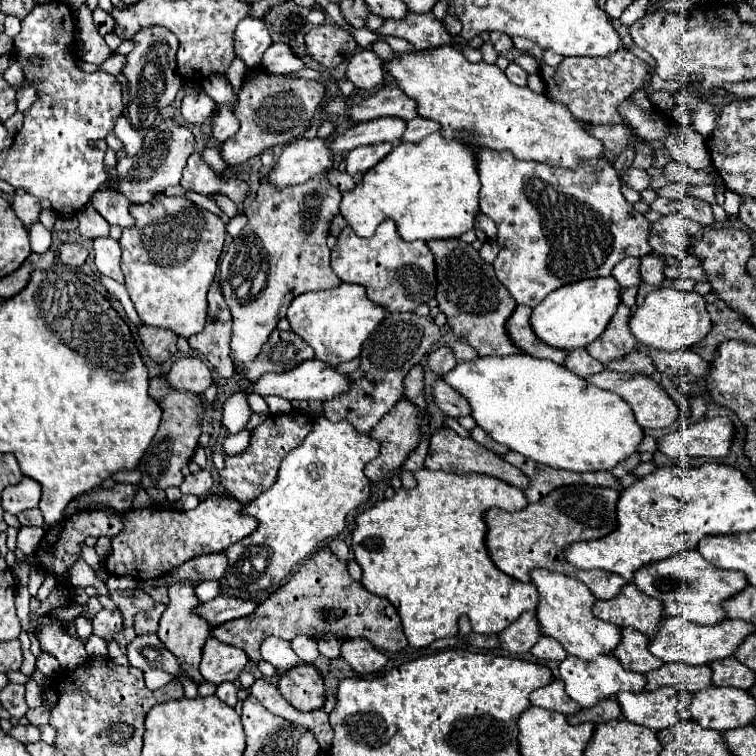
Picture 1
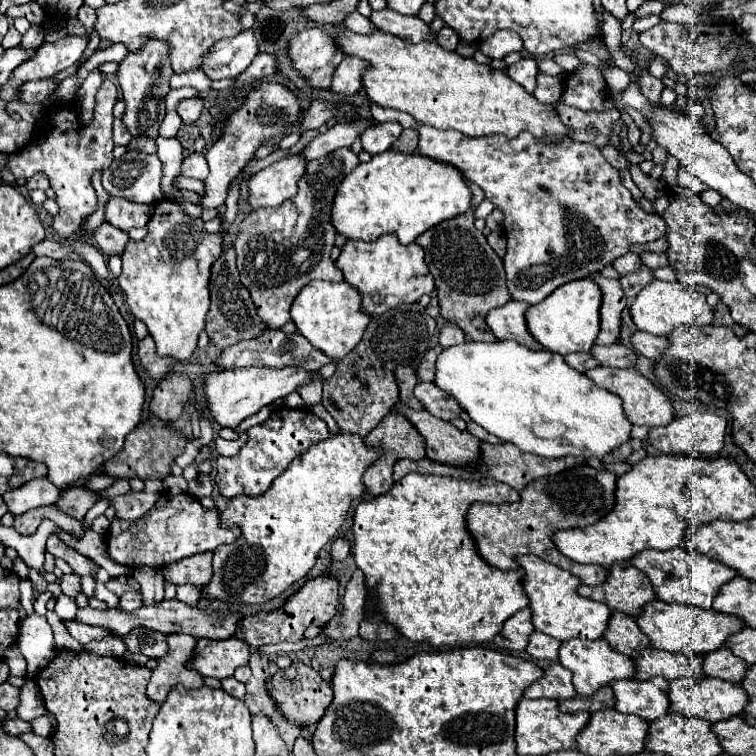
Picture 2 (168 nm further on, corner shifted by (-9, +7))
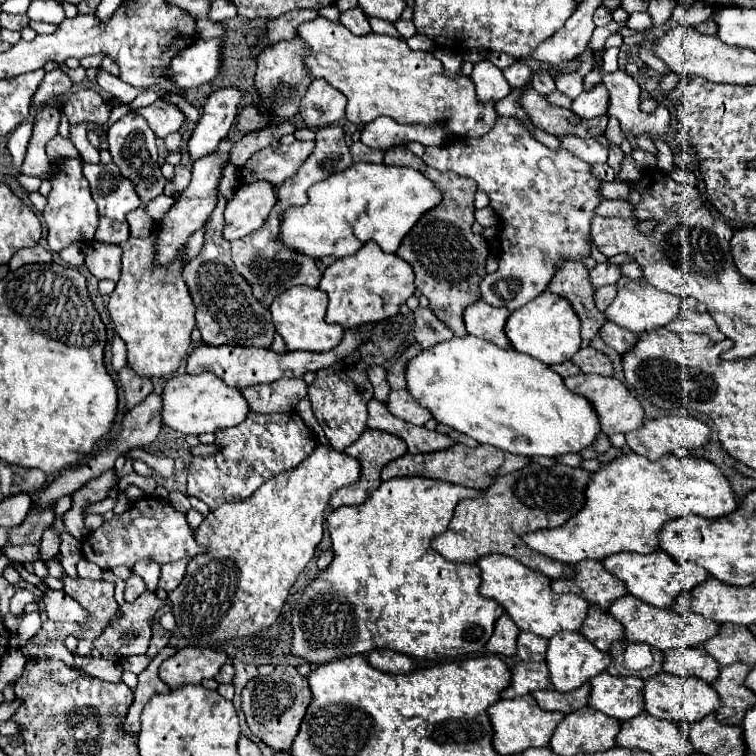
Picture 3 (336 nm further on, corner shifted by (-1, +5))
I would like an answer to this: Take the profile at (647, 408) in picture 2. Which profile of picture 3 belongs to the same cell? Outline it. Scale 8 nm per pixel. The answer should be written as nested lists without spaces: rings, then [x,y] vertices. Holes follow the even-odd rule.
[[[581,373],[581,375],[573,375],[565,379],[565,385],[573,391],[579,393],[583,397],[587,397],[601,421],[601,429],[605,435],[613,435],[613,433],[629,433],[635,431],[637,427],[641,427],[641,423],[645,423],[645,411],[641,407],[641,403],[637,401],[637,397],[615,377],[603,377],[603,375],[593,375],[593,373]]]

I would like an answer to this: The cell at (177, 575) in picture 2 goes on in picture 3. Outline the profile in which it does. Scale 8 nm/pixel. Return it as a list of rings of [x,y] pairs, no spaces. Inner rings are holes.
[[[179,559],[173,563],[165,563],[161,565],[161,579],[159,579],[159,589],[165,591],[173,591],[185,577],[185,569],[189,565],[191,559]]]

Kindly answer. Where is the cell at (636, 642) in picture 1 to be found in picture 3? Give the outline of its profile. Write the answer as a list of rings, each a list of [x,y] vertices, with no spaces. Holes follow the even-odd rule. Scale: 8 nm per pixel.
[[[591,605],[589,613],[587,613],[587,619],[585,619],[583,627],[579,629],[579,633],[587,641],[591,641],[599,651],[609,653],[609,647],[613,645],[613,641],[623,639],[625,629],[609,613],[603,613],[597,605]]]

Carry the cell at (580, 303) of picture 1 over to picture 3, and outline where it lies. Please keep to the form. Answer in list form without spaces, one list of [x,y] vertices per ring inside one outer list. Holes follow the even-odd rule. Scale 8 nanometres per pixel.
[[[549,291],[541,293],[537,299],[529,301],[525,307],[513,311],[505,325],[505,333],[515,351],[527,353],[543,361],[545,365],[563,363],[571,359],[581,347],[581,335],[579,335],[581,321],[577,319],[577,313],[573,313],[573,307],[569,307],[567,299],[561,299],[561,295],[551,295]]]

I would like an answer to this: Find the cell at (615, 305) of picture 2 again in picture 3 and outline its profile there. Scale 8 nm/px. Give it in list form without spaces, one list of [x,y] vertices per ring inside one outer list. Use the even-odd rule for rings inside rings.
[[[563,261],[553,281],[549,283],[547,291],[553,291],[569,299],[569,303],[573,305],[583,323],[581,339],[585,343],[589,343],[589,339],[595,339],[599,335],[599,329],[607,321],[607,315],[603,311],[597,311],[597,305],[593,303],[593,295],[597,289],[589,283],[589,271],[585,269],[583,263]]]

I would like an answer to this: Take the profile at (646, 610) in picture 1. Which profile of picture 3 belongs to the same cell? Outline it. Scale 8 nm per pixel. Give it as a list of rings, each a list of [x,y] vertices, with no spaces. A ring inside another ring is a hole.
[[[581,561],[575,565],[573,579],[557,579],[551,583],[555,593],[575,593],[587,599],[593,605],[599,605],[601,611],[609,611],[611,603],[627,595],[625,583],[605,571],[601,561]]]

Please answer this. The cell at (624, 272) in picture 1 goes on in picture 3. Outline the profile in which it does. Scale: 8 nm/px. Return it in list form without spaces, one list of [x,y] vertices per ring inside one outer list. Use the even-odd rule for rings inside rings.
[[[599,263],[591,271],[591,283],[595,287],[603,287],[603,285],[609,285],[609,283],[617,283],[619,277],[623,277],[621,267],[619,265],[611,265],[611,263]]]

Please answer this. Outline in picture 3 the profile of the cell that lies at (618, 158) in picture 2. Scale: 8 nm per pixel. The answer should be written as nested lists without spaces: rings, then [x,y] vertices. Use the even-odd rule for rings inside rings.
[[[567,135],[567,137],[559,137],[559,141],[565,149],[575,153],[583,161],[587,161],[589,165],[607,163],[607,149],[601,147],[595,139],[581,139],[575,135]]]

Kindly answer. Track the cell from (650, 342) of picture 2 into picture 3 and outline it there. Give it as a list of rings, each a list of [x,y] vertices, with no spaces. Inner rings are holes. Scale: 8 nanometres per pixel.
[[[607,321],[607,323],[601,327],[599,335],[603,337],[603,341],[605,341],[609,347],[613,347],[615,351],[619,351],[621,355],[623,355],[625,351],[631,351],[631,349],[633,349],[633,343],[637,343],[637,335],[635,335],[633,331],[627,331],[627,329],[623,329],[623,327],[619,327],[619,325],[611,323],[611,321]]]

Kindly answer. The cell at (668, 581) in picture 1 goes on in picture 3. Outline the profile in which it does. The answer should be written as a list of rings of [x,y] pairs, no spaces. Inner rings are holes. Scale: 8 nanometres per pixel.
[[[655,551],[649,555],[641,553],[617,553],[613,557],[603,559],[603,565],[609,573],[625,581],[627,591],[641,599],[643,603],[649,603],[653,607],[671,609],[673,603],[677,603],[679,595],[691,593],[699,583],[709,579],[709,573],[703,567],[697,567],[693,563],[677,563],[671,555],[665,555],[665,551]]]

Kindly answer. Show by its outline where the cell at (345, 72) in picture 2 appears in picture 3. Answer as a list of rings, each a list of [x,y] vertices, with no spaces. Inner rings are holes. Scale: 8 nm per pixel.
[[[313,79],[301,101],[299,115],[307,127],[323,127],[345,117],[345,95],[325,83],[325,79]]]

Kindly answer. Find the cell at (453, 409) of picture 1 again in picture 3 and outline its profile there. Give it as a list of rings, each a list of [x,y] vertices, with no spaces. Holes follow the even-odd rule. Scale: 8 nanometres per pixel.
[[[407,389],[401,391],[391,391],[389,401],[387,401],[389,411],[393,411],[393,415],[397,415],[403,421],[409,421],[413,425],[425,425],[433,415],[429,415],[429,411],[425,411],[425,407],[421,407],[413,395],[409,395]]]

